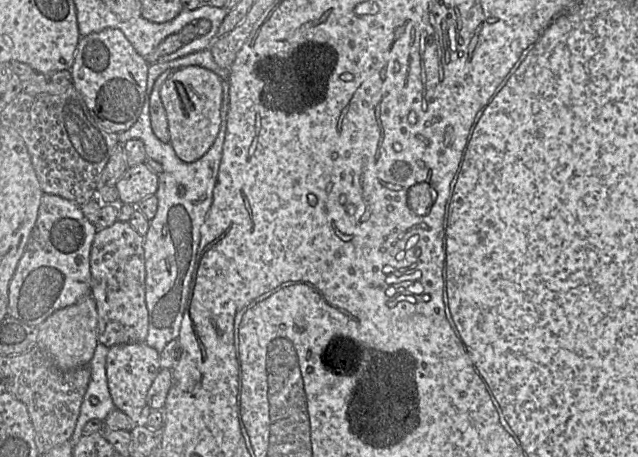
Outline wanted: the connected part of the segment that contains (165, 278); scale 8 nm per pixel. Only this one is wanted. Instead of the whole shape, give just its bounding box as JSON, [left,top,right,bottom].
[118,80,229,352]

